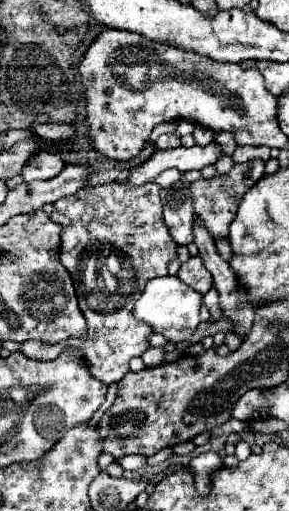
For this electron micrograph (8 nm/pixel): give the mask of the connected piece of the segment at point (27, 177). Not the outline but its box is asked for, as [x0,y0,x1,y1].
[21,151,65,183]

